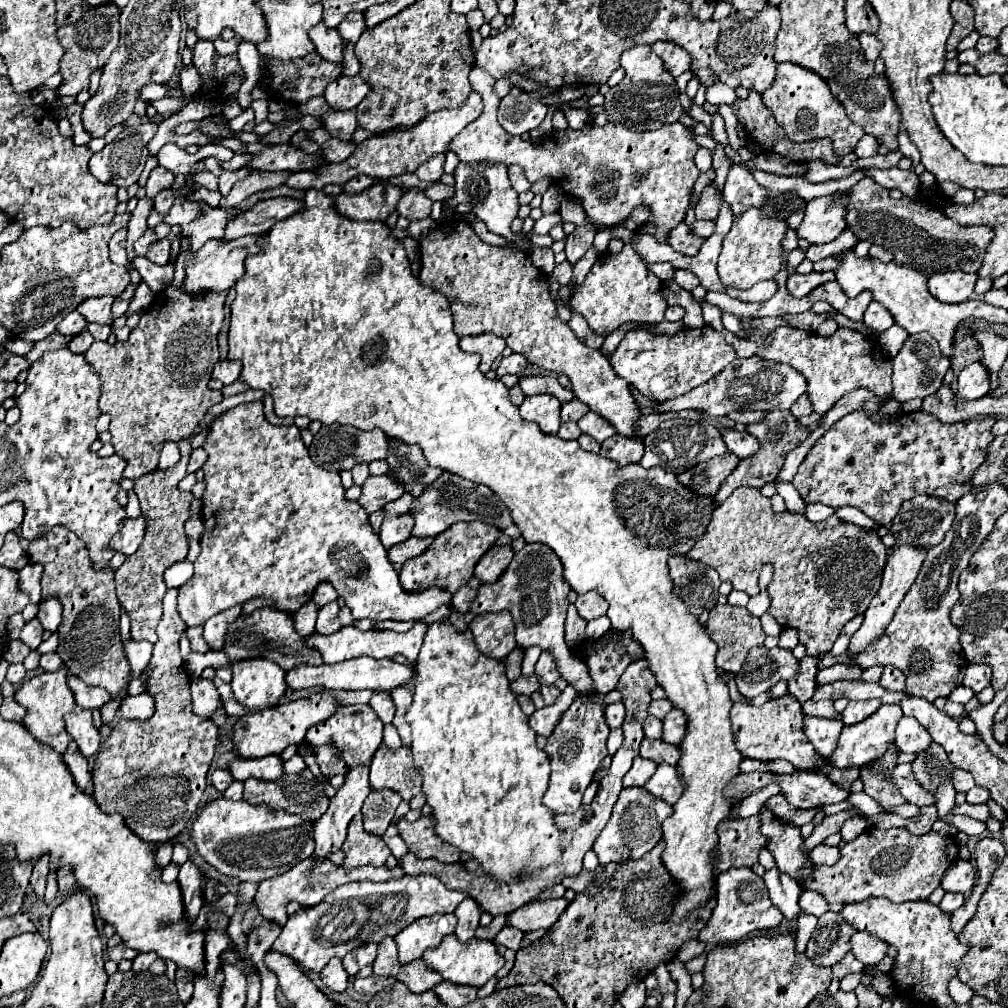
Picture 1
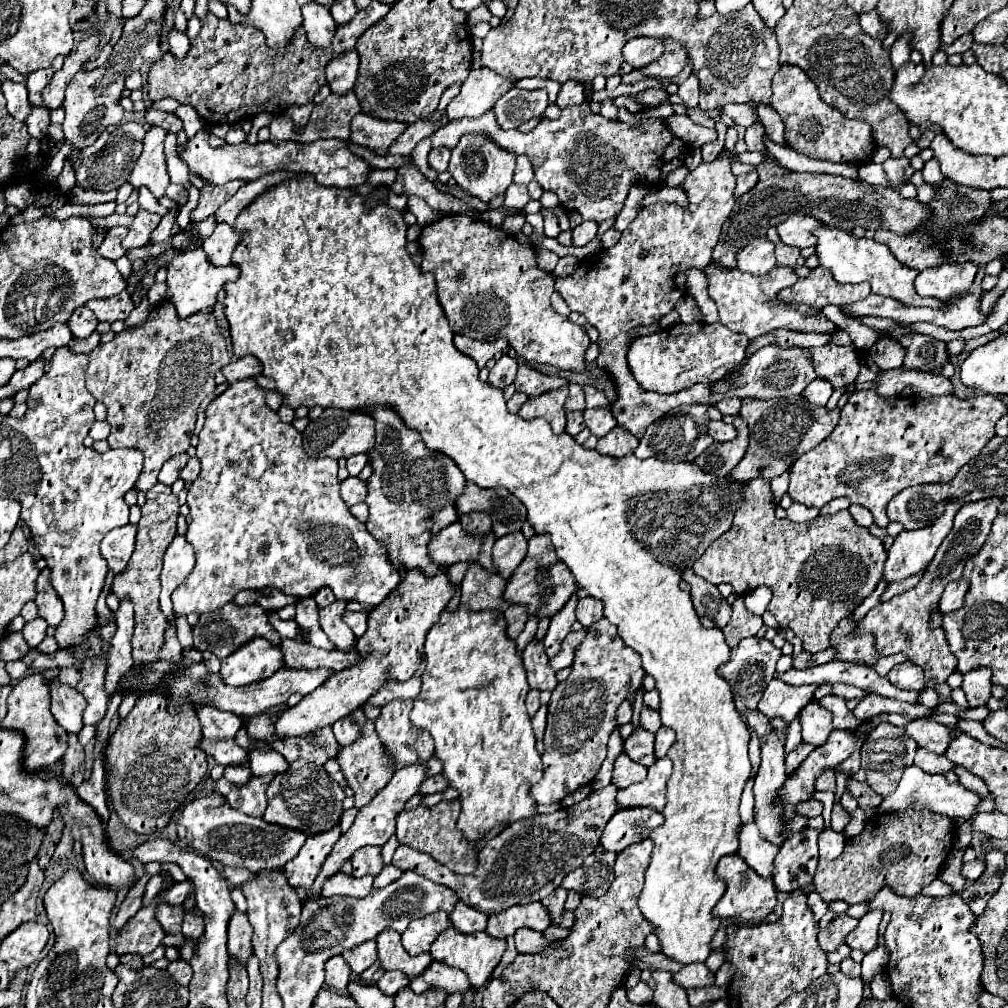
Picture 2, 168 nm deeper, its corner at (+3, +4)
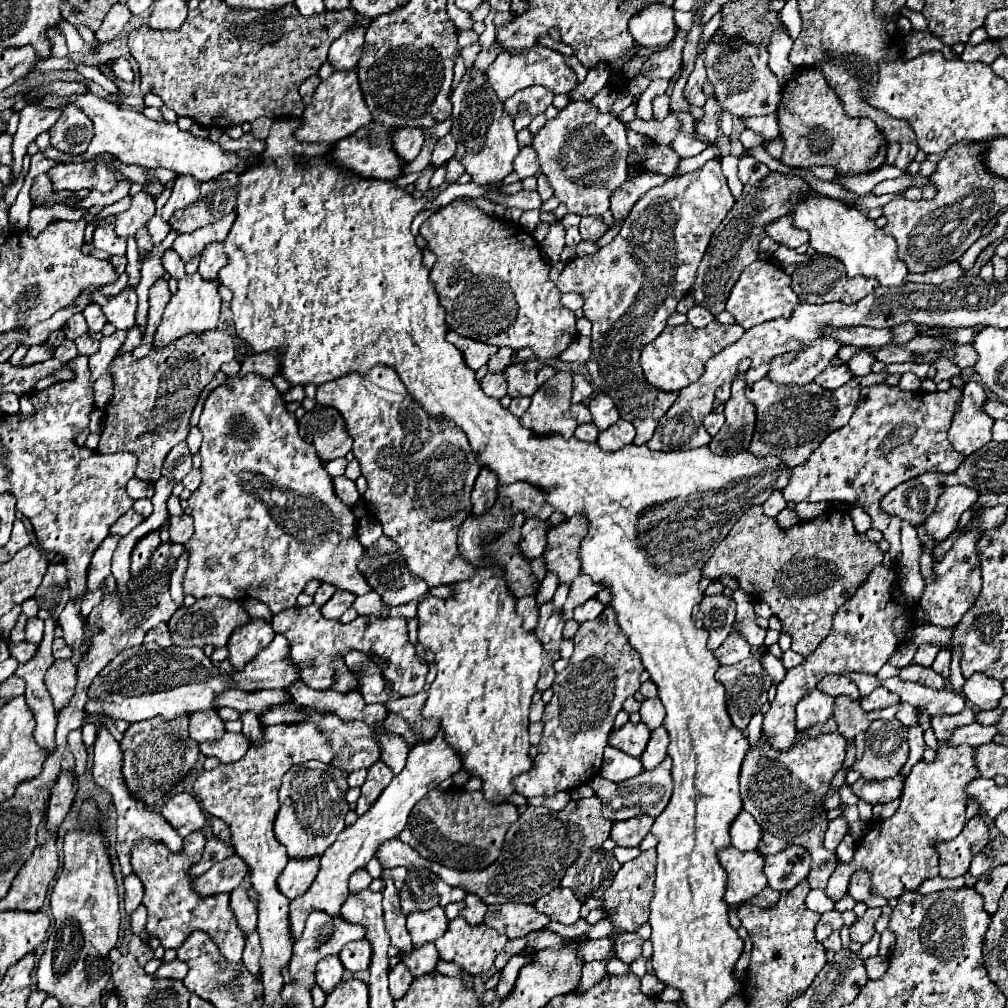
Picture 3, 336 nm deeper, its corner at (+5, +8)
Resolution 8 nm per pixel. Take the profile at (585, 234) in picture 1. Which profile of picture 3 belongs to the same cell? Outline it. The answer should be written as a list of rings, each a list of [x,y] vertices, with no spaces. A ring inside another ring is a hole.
[[[583,217],[581,219],[581,225],[579,225],[579,231],[581,231],[581,237],[585,241],[597,241],[609,227],[603,223],[601,217]]]

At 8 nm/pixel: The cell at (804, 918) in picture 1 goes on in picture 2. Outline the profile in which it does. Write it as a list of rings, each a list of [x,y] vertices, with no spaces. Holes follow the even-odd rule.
[[[811,891],[811,893],[807,895],[807,905],[809,905],[809,909],[811,909],[815,921],[819,921],[819,919],[827,913],[827,903],[825,903],[815,891]]]

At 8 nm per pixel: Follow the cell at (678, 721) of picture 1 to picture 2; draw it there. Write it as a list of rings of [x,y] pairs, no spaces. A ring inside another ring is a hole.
[[[663,725],[663,727],[657,731],[657,739],[655,739],[655,751],[657,751],[657,757],[663,757],[663,755],[667,753],[667,749],[673,745],[673,741],[675,741],[673,729],[669,729],[669,727]]]

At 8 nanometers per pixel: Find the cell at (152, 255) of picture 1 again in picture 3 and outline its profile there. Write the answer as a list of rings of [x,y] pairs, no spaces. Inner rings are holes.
[[[179,175],[175,179],[173,193],[171,193],[167,205],[163,207],[163,219],[167,221],[175,209],[183,209],[183,207],[195,203],[195,199],[199,199],[199,187],[201,187],[201,183],[197,179],[191,179],[191,175]]]

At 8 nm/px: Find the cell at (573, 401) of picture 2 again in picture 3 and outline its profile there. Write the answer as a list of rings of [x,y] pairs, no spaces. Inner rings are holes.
[[[579,373],[573,375],[573,403],[581,403],[593,393],[593,385]]]

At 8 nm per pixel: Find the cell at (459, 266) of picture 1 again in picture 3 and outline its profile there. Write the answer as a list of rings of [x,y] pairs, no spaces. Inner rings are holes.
[[[459,197],[425,219],[421,225],[421,235],[427,239],[429,249],[437,255],[431,269],[431,281],[435,281],[437,295],[447,311],[447,327],[455,333],[479,339],[487,345],[511,347],[515,351],[529,347],[543,361],[559,357],[577,337],[575,313],[561,305],[561,291],[549,279],[551,265],[543,259],[533,235],[523,227],[517,229],[513,225],[505,225]]]

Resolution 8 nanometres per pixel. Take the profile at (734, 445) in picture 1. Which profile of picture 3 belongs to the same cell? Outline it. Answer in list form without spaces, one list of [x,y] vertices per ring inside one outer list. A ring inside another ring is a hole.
[[[709,413],[707,417],[705,417],[705,421],[703,421],[703,425],[705,425],[705,429],[707,429],[707,433],[713,437],[719,429],[721,429],[721,425],[723,425],[723,421],[725,421],[725,417],[723,415],[719,415],[719,413]]]

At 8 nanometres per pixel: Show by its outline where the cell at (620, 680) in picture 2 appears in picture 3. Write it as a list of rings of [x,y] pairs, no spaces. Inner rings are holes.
[[[605,609],[595,621],[581,623],[575,635],[575,651],[565,671],[555,677],[553,699],[545,705],[543,737],[533,767],[515,777],[515,791],[523,797],[555,795],[557,791],[571,791],[585,785],[599,773],[607,735],[613,731],[615,715],[621,711],[623,701],[635,695],[641,687],[641,673],[645,671],[641,657],[629,645],[617,625],[615,611]]]

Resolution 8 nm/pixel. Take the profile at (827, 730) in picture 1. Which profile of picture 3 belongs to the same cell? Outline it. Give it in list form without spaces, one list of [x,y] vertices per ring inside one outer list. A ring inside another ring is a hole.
[[[811,689],[797,705],[797,731],[807,731],[813,725],[825,723],[833,715],[833,697]]]

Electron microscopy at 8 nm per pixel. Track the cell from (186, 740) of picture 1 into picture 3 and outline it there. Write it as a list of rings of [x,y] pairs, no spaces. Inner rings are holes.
[[[179,715],[171,721],[163,717],[147,719],[143,723],[133,723],[123,735],[121,749],[125,755],[123,775],[131,795],[143,801],[151,809],[159,809],[169,795],[169,791],[189,773],[189,769],[197,763],[199,747],[187,735],[187,715]]]

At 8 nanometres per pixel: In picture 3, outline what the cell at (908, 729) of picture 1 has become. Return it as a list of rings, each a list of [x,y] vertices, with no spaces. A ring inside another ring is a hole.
[[[971,723],[971,725],[961,727],[959,731],[955,731],[955,735],[951,737],[951,743],[971,743],[973,747],[979,747],[983,743],[991,743],[997,733],[999,733],[997,725]]]

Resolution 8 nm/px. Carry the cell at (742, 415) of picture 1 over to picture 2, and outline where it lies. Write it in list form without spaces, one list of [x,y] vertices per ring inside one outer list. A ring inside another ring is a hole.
[[[723,399],[721,403],[715,405],[723,415],[739,415],[739,409],[741,409],[741,399]]]

